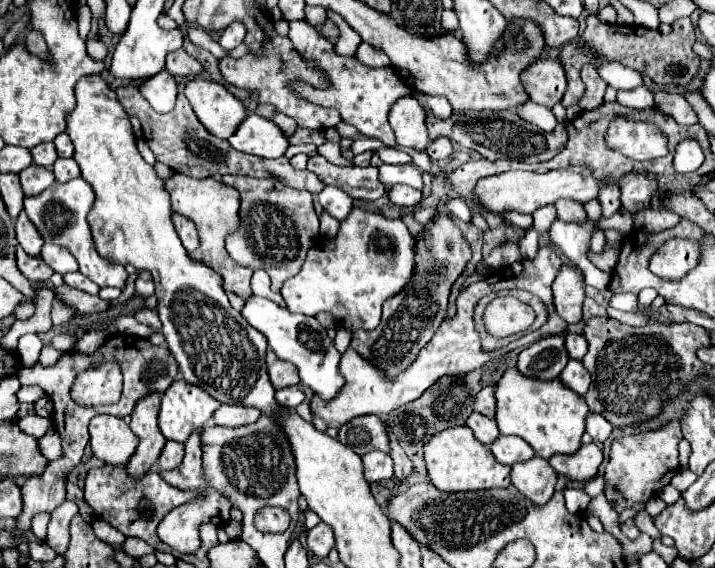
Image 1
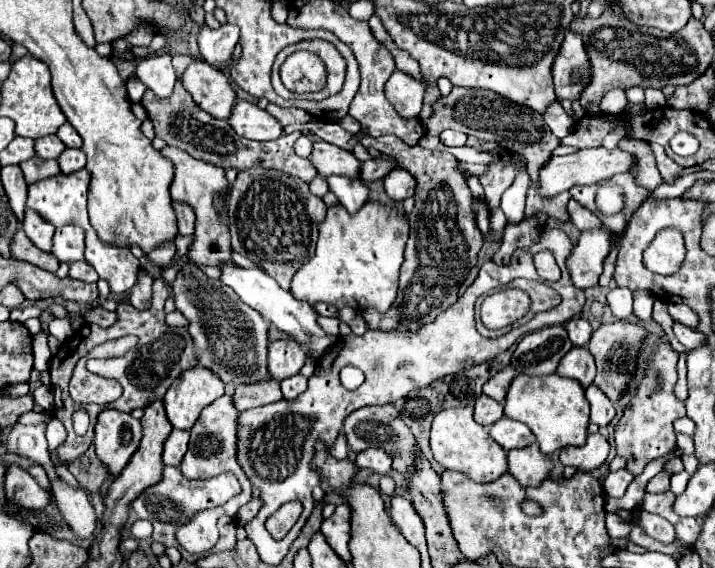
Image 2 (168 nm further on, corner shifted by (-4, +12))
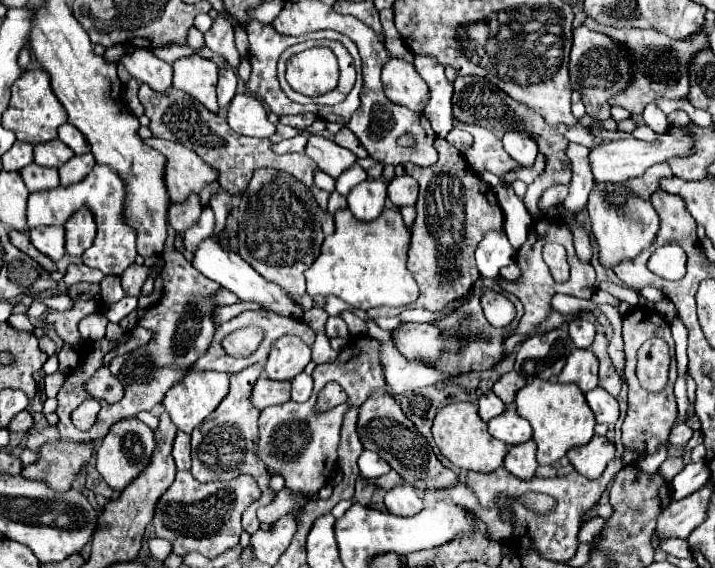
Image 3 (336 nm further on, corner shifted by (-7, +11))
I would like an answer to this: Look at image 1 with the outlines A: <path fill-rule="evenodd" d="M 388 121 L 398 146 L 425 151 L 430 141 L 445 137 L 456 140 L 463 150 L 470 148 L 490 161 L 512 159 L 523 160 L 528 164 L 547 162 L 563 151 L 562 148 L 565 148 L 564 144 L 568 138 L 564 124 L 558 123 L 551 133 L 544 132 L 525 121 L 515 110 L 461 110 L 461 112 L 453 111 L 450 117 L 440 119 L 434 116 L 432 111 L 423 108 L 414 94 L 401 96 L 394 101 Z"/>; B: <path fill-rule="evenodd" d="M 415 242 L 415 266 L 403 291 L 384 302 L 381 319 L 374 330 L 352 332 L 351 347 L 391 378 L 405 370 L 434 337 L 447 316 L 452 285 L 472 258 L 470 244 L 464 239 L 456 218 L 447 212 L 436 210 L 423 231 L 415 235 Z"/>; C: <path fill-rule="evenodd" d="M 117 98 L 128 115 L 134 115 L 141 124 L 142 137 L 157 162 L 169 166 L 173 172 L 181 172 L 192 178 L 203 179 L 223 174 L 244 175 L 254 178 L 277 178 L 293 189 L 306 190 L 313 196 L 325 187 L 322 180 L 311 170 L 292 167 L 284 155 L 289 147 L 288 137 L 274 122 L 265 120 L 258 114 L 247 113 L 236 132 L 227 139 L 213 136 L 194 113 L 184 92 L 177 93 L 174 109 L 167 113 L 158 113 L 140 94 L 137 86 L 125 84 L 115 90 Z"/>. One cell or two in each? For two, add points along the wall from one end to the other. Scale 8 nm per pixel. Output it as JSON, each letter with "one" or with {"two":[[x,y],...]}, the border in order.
{"A":{"two":[[426,110],[424,112],[424,127],[427,131],[427,136],[431,140]]},"B":"one","C":{"two":[[227,139],[233,147],[246,153],[269,158],[283,155]]}}

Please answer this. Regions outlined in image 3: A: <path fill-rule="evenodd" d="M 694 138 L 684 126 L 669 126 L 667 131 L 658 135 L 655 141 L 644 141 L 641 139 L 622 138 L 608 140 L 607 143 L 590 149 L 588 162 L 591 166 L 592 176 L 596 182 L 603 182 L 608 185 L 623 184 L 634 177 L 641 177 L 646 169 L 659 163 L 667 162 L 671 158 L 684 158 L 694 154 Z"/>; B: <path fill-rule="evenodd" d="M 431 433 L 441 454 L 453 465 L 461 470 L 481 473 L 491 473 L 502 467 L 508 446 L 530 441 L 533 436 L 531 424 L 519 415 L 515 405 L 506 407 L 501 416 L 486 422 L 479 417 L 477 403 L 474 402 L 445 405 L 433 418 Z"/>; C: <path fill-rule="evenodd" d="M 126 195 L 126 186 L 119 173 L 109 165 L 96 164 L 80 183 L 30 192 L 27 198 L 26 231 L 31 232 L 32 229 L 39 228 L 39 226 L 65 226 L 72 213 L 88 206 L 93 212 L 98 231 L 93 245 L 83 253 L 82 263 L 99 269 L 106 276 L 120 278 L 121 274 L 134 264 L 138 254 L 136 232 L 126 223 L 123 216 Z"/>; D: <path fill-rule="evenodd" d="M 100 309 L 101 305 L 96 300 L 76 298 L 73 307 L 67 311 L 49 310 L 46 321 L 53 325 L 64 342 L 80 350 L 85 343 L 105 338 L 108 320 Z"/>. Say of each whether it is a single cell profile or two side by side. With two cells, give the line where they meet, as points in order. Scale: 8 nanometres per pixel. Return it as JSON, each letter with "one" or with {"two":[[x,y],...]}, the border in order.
{"A":"one","B":{"two":[[487,422],[487,430],[507,446]]},"C":"one","D":{"two":[[100,313],[96,312],[87,315],[77,325],[77,330],[84,343]]}}

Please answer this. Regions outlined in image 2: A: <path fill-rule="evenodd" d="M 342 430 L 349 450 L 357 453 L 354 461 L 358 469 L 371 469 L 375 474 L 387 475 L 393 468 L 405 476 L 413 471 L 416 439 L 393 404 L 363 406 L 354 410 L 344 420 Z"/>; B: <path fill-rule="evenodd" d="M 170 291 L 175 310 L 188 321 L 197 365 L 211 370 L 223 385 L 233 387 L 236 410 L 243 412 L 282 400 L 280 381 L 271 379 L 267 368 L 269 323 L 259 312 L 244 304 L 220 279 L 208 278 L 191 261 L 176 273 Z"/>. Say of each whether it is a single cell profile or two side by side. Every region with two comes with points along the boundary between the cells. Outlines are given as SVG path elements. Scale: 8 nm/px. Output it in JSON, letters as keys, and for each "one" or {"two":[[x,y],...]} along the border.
{"A":{"two":[[357,453],[366,447],[380,446],[391,458],[392,467]]},"B":{"two":[[269,378],[250,383],[232,386]]}}

